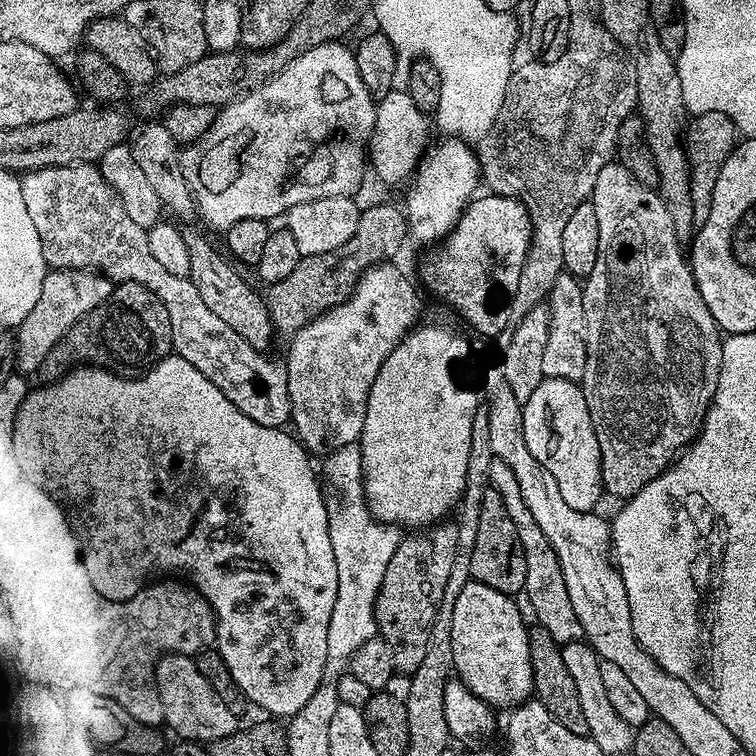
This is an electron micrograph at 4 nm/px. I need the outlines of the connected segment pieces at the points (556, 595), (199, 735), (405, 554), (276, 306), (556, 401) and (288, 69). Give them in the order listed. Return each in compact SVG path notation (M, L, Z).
M495 458L490 462L491 488L502 494L502 500L506 502L506 510L510 518L514 518L514 526L518 526L518 538L522 542L522 550L526 554L526 582L524 592L528 596L528 604L532 607L535 623L546 626L550 630L554 642L558 645L575 644L584 640L584 631L578 622L578 614L574 614L574 606L570 606L570 594L566 594L566 578L562 578L562 566L558 562L558 554L554 554L554 546L538 530L538 522L534 522L534 514L530 510L525 499L522 498L522 489L518 486L518 477L514 470L506 462Z
M169 654L161 656L156 664L156 688L160 691L167 727L172 727L184 742L207 742L226 738L238 727L233 705L219 696L214 686L198 670L191 656Z
M437 522L423 530L413 531L401 539L394 550L394 558L390 558L390 566L386 566L386 578L382 578L382 586L376 599L376 627L379 639L390 646L390 654L394 654L394 666L397 673L411 674L418 670L422 658L426 658L426 646L430 642L430 630L434 626L434 618L438 614L438 606L442 602L453 569L456 542L459 538L457 525L452 522Z
M372 204L365 207L358 218L358 230L346 246L326 254L301 256L298 266L282 282L267 285L266 303L277 333L285 332L291 338L302 326L318 318L329 308L336 308L355 290L360 276L374 264L383 264L396 258L400 247L410 236L407 217L392 204Z
M546 378L522 407L526 450L530 450L530 454L534 454L534 458L538 458L538 462L554 474L554 482L558 482L558 490L570 510L593 511L605 491L598 434L586 406L583 387L577 381L566 378Z
M333 42L314 46L314 50L306 50L306 54L294 58L294 62L290 62L290 66L286 66L279 74L269 78L265 84L259 84L256 88L244 93L243 96L237 96L230 103L223 105L211 117L208 129L181 151L178 167L196 200L198 216L201 216L210 227L226 230L242 218L275 221L275 216L283 217L290 210L290 206L298 206L298 202L314 202L318 198L338 198L339 196L355 197L356 191L364 184L366 149L372 139L376 121L376 105L377 101L370 94L370 90L366 90L366 82L362 82L362 74L358 74L356 54L351 47L347 48L344 42Z

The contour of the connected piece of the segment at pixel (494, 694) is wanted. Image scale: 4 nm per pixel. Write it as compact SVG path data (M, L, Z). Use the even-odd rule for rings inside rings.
M471 579L458 597L454 609L454 626L450 630L455 675L473 694L496 710L511 710L533 695L528 624L516 602L513 597L498 590L490 590L490 586L482 586L482 582Z

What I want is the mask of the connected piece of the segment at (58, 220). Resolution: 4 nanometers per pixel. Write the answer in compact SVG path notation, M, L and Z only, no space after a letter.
M95 163L67 164L66 166L54 166L43 168L33 172L23 173L20 185L22 186L22 199L26 202L26 210L30 213L30 219L34 222L34 230L38 230L38 238L42 242L42 254L45 265L49 269L54 268L91 268L93 272L103 272L113 282L138 282L156 293L156 297L166 306L166 314L170 314L170 326L172 327L172 346L175 355L186 358L190 366L202 370L234 406L246 418L254 418L262 426L271 428L284 428L292 418L292 403L288 393L288 370L283 363L275 364L264 357L265 353L259 348L251 348L248 343L206 302L202 302L202 294L192 285L187 276L169 274L161 263L154 258L148 245L148 229L138 226L134 218L126 212L126 206L122 206L120 197L110 184L104 180L99 167Z

